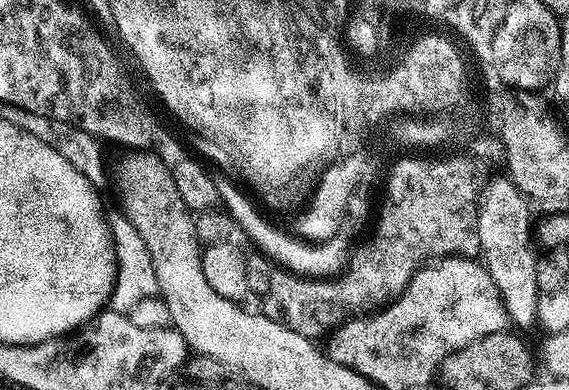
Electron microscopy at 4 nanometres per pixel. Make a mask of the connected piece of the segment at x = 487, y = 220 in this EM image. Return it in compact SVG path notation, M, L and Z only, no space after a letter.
M496 177L490 184L484 186L482 198L478 202L478 214L481 216L479 227L481 232L477 235L478 252L482 264L491 275L492 282L499 290L501 298L504 301L504 307L509 313L510 318L517 319L527 313L532 314L536 310L537 304L537 266L538 260L535 259L529 242L531 235L525 232L525 206L522 203L523 198L515 193L513 185L506 182L502 177Z

